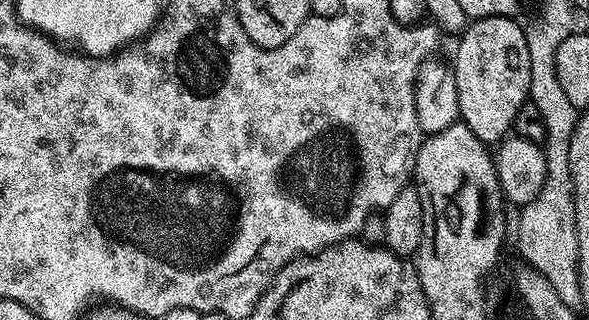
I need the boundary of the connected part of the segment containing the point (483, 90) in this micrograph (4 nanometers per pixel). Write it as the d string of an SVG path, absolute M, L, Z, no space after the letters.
M488 16L482 20L474 20L460 33L457 44L457 57L451 60L455 74L455 86L459 94L460 123L466 124L487 146L496 145L510 135L519 110L530 99L531 86L531 54L527 54L527 38L525 28L517 25L512 16Z

